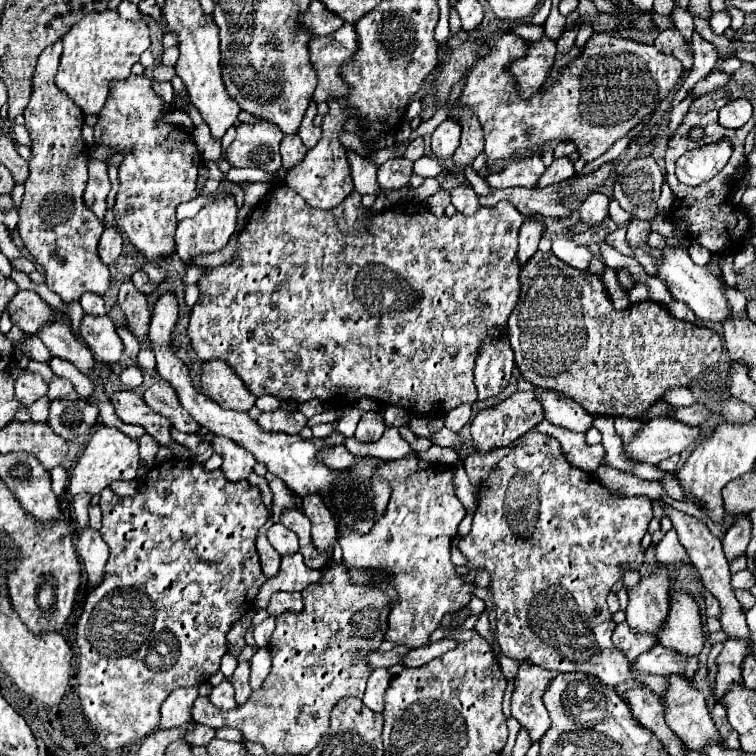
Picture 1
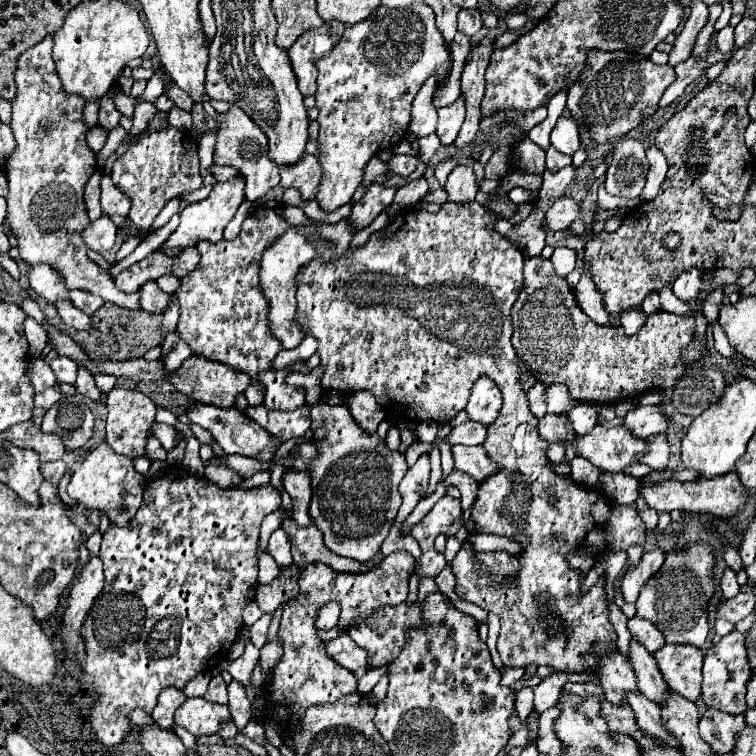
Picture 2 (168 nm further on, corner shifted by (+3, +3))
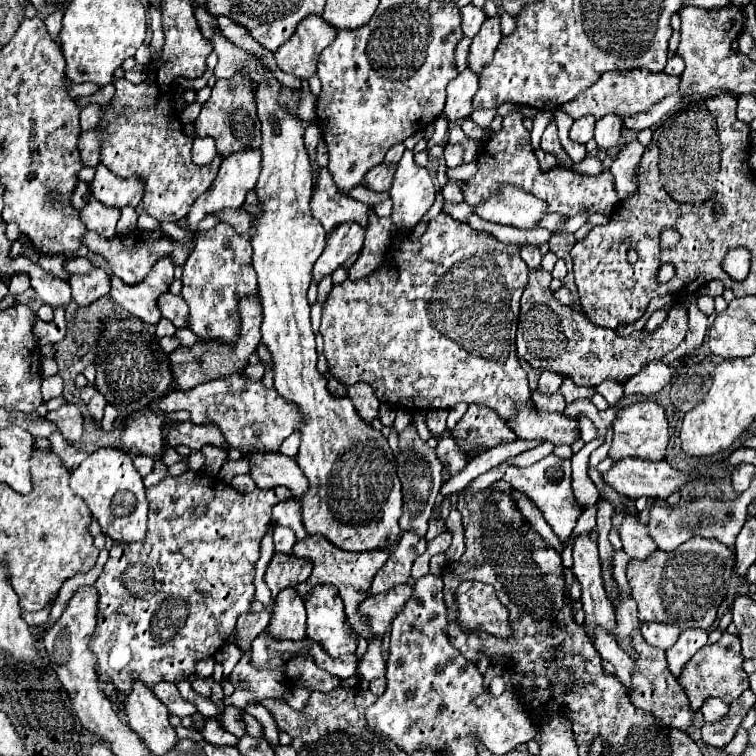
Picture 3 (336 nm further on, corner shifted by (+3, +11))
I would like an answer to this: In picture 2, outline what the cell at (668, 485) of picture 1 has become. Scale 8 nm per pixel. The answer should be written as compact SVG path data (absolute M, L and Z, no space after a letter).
M727 547L727 549L725 549L725 555L723 555L723 559L725 559L727 567L729 567L729 569L733 569L735 573L739 573L739 571L743 569L743 563L741 563L741 557L739 557L737 549L733 549L733 547Z

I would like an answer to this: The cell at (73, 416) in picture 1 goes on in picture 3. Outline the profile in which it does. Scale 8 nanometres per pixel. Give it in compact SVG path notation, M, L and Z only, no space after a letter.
M65 403L57 411L49 411L45 417L59 427L61 435L69 443L79 443L81 441L81 435L83 435L83 415L81 415L81 411L79 411L79 407L75 403Z

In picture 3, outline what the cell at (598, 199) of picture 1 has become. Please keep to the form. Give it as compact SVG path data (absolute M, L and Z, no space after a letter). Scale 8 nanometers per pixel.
M501 187L497 195L489 197L485 203L475 207L477 215L519 229L535 229L539 221L547 215L547 203L517 189L517 187Z

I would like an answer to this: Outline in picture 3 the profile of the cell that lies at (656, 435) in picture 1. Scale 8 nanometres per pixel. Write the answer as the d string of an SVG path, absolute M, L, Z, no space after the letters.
M519 405L519 413L509 421L509 427L519 439L549 441L553 445L573 445L581 437L575 417L563 417L561 413L541 415L525 405Z

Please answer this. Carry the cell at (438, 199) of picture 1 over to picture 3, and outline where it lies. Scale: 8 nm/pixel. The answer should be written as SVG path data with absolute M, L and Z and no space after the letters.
M449 181L449 183L441 189L441 193L443 193L443 199L445 199L447 203L463 203L463 193L461 193L461 189L459 189L459 185L457 185L455 181Z

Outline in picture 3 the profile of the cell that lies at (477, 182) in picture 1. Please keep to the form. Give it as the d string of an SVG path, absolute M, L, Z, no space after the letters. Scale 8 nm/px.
M485 109L485 111L473 111L471 113L471 119L485 131L485 137L481 139L481 143L487 143L489 141L489 135L491 135L491 121L495 119L497 111L495 109Z

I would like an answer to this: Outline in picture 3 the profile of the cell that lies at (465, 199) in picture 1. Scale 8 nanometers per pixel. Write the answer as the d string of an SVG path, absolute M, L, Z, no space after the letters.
M445 145L445 163L449 169L455 169L463 165L463 147L459 145Z

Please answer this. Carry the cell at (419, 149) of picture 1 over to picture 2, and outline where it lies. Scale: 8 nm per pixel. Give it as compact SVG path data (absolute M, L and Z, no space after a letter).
M393 155L387 165L389 165L389 175L407 177L415 171L415 167L419 165L419 159L415 155Z

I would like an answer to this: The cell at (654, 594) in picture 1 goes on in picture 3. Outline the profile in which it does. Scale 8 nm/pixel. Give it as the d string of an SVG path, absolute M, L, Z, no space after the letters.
M629 515L621 525L621 541L623 541L623 551L635 561L643 561L657 551L657 545L649 537L647 527L637 523L637 515Z

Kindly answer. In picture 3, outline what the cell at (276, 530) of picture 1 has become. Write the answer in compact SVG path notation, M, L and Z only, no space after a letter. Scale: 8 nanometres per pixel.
M275 525L273 527L273 541L275 541L275 551L277 553L291 553L293 549L293 543L295 543L295 533L287 527L279 527Z

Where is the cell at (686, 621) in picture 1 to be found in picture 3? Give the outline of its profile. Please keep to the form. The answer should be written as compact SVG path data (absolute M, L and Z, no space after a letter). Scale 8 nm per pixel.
M693 537L669 553L657 551L645 561L631 561L627 579L639 609L639 619L673 623L679 629L711 629L717 607L726 596L734 565L735 557L723 543L705 537Z

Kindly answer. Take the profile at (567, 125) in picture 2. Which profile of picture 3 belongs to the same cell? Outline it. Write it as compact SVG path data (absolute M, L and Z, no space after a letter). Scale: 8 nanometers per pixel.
M583 115L573 121L571 131L569 131L569 139L577 141L577 143L587 143L589 139L593 139L593 131L595 131L595 117Z

